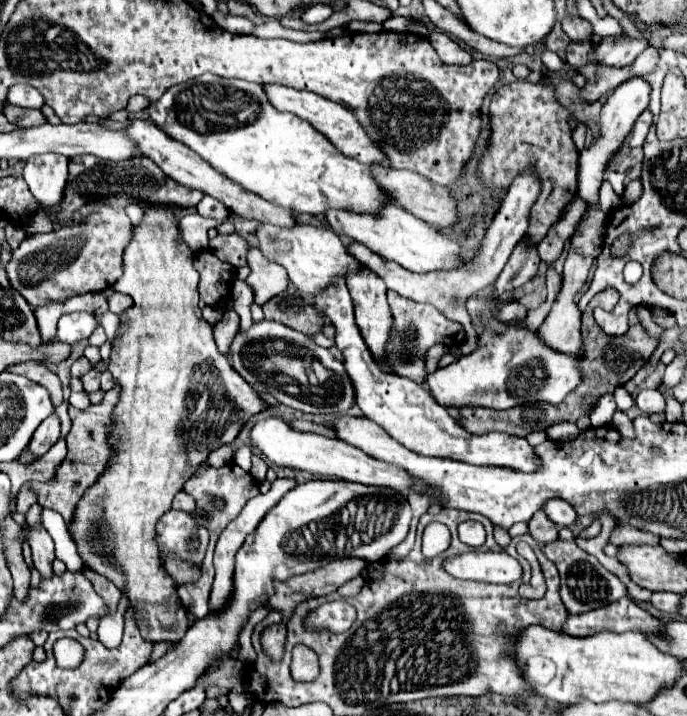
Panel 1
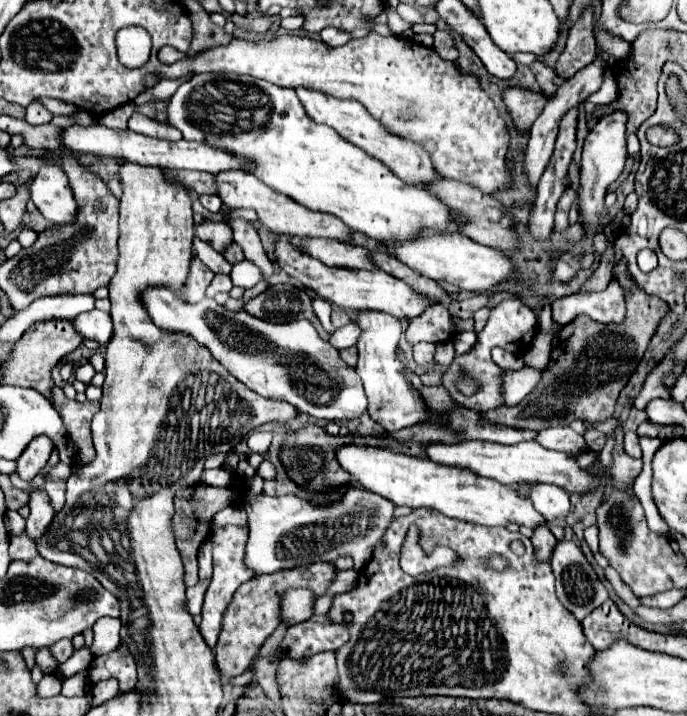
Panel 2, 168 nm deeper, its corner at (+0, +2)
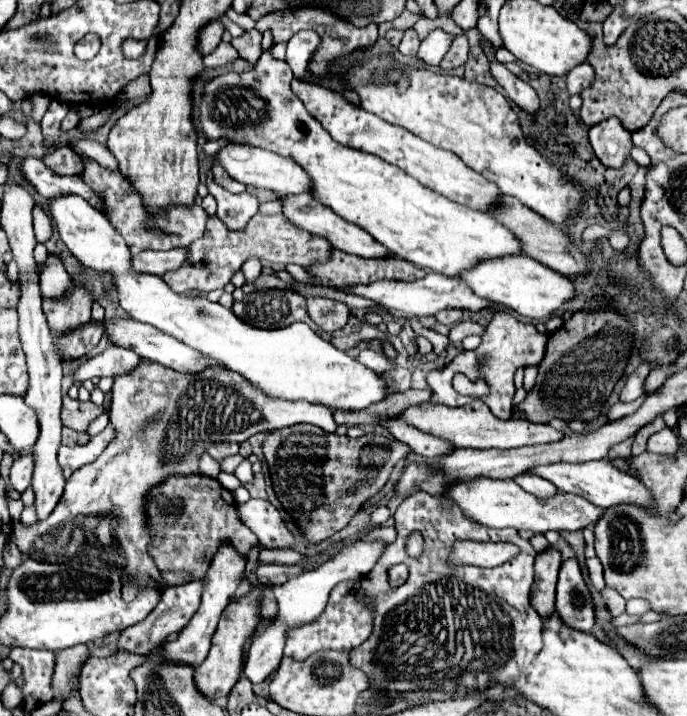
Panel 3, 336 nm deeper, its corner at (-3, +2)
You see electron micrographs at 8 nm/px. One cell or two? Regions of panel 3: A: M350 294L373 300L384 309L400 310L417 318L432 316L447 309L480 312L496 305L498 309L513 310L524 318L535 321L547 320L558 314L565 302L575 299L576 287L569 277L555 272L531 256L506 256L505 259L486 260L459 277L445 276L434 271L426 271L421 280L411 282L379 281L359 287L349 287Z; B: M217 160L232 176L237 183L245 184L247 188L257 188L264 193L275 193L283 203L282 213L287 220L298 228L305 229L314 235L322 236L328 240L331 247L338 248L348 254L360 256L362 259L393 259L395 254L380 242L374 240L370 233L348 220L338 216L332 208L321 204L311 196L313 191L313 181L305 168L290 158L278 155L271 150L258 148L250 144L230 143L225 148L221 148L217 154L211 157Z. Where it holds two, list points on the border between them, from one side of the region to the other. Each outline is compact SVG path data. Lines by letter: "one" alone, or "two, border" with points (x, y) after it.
A: two, border (458, 277), (461, 277), (478, 295), (486, 297), (493, 304)
B: two, border (310, 193), (280, 194), (278, 196)

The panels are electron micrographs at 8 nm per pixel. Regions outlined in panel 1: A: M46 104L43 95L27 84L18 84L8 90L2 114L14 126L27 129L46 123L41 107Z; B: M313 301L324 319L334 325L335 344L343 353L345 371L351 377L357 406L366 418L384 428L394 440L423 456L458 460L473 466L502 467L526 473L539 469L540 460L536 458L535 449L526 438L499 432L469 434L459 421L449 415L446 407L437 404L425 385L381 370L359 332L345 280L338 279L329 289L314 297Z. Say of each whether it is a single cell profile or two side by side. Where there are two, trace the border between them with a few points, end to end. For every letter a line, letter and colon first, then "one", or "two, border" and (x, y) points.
A: two, border (6, 103), (23, 107), (40, 110)
B: one

